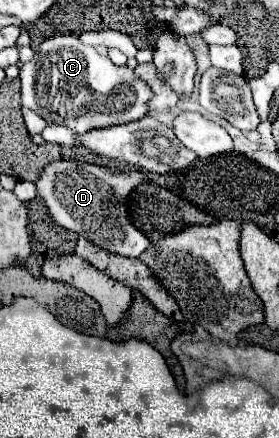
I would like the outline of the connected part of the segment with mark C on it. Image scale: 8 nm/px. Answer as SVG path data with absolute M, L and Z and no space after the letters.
M54 35L46 39L34 53L34 57L20 67L22 81L22 105L34 109L46 123L66 125L76 133L86 133L98 127L112 127L130 121L138 121L148 113L148 101L152 89L140 81L130 67L116 67L108 55L100 55L92 45L84 45L78 35Z

